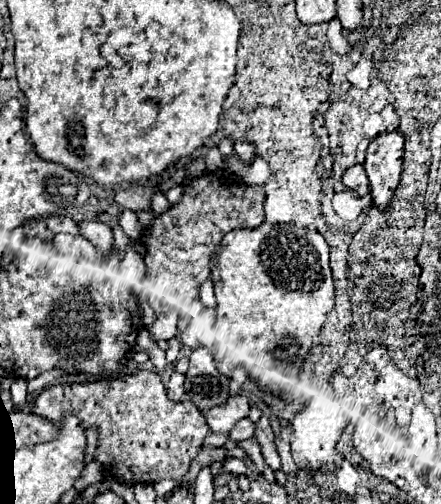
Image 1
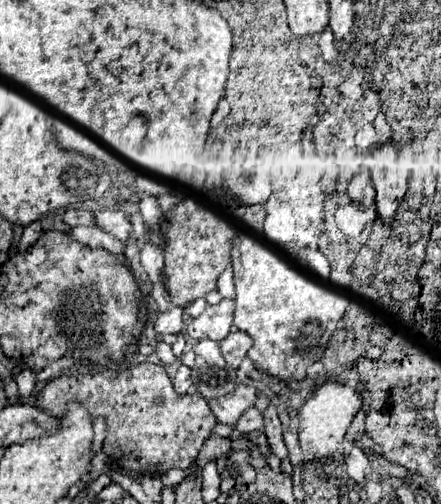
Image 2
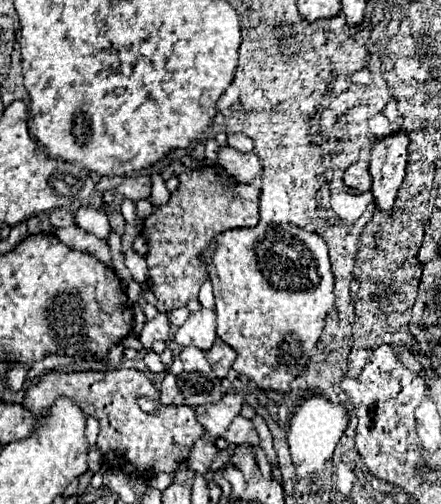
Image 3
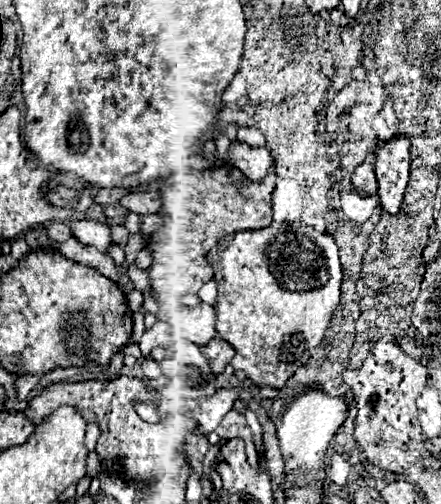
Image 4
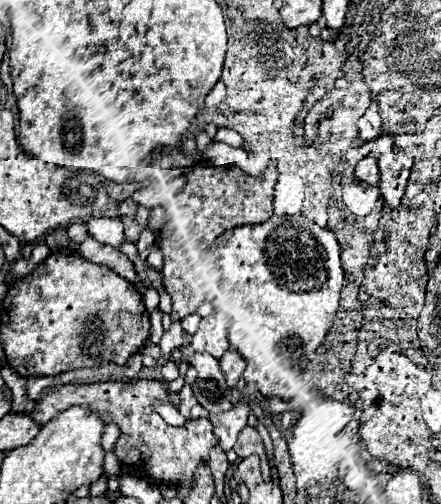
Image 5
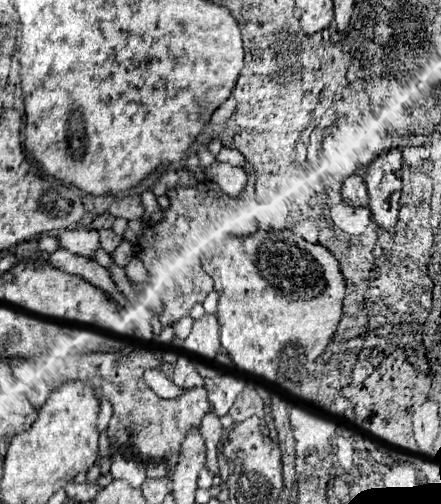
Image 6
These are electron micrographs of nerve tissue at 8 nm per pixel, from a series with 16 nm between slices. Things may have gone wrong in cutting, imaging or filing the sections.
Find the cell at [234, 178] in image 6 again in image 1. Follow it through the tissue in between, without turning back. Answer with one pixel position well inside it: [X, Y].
[257, 173]

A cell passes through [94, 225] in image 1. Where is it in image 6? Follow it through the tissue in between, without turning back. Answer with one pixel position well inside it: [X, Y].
[81, 242]

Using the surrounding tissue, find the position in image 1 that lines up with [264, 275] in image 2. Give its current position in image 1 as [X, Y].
[242, 289]

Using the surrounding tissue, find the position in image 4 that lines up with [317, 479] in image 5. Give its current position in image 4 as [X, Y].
[305, 468]

